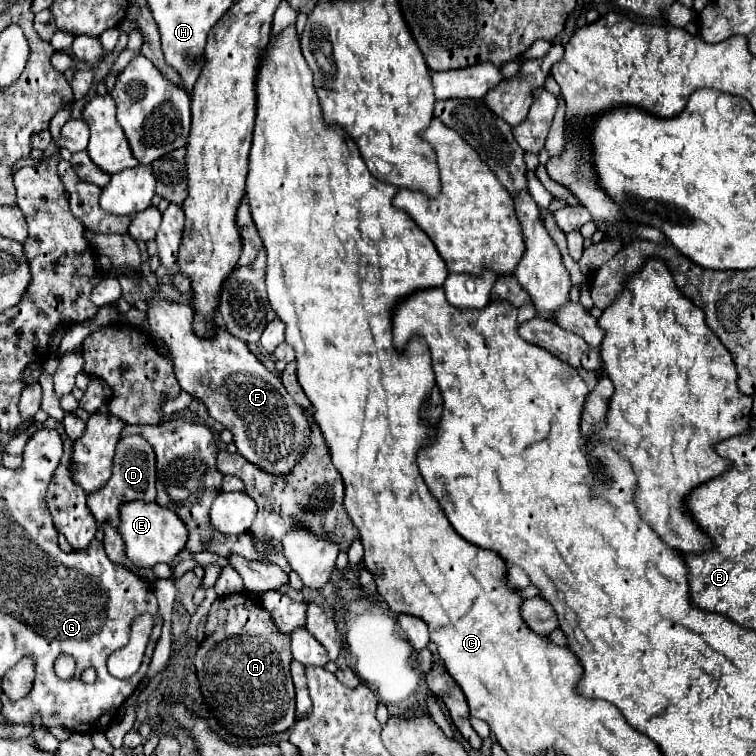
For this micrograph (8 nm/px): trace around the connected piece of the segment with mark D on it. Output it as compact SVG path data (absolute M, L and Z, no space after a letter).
M139 435L123 437L117 443L111 479L99 491L87 495L87 507L93 513L99 529L105 521L113 527L119 525L119 505L127 501L155 501L155 453L153 447Z

